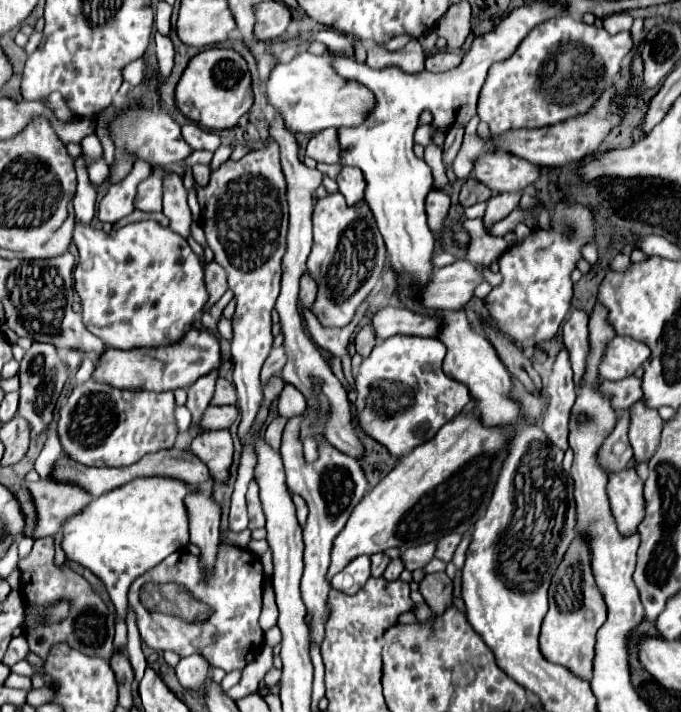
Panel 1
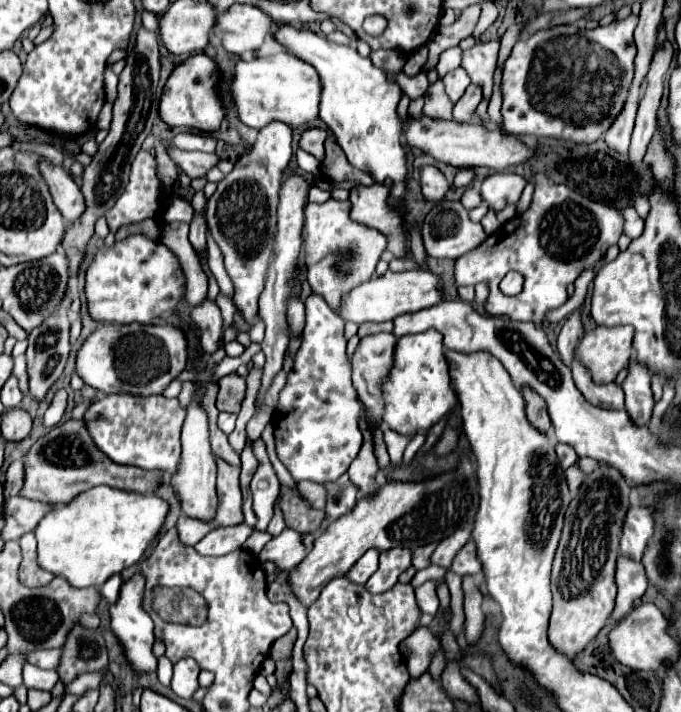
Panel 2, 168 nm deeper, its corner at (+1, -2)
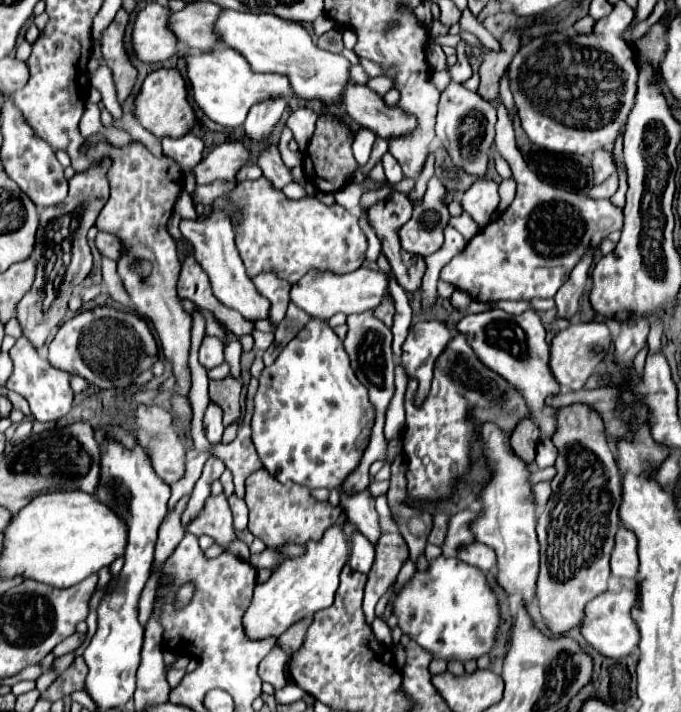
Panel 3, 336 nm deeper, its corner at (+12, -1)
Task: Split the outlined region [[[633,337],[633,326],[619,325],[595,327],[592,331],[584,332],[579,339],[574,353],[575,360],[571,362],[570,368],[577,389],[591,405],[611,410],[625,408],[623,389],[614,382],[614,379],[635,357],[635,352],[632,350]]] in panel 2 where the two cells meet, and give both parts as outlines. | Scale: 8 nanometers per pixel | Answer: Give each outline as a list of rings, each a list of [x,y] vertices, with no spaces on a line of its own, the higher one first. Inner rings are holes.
[[[631,325],[595,327],[584,332],[579,339],[574,358],[589,370],[594,383],[614,382],[619,371],[627,368],[629,361],[635,357],[633,337],[634,328]]]
[[[579,360],[571,362],[570,368],[574,383],[583,394],[584,399],[600,408],[620,410],[625,408],[624,393],[621,386],[615,382],[598,384],[591,379],[589,370],[581,365]]]

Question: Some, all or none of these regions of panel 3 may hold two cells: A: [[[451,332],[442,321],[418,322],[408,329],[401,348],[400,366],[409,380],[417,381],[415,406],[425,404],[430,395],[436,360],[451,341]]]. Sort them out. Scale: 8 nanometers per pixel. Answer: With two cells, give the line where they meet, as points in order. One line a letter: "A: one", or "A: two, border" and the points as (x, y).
A: one

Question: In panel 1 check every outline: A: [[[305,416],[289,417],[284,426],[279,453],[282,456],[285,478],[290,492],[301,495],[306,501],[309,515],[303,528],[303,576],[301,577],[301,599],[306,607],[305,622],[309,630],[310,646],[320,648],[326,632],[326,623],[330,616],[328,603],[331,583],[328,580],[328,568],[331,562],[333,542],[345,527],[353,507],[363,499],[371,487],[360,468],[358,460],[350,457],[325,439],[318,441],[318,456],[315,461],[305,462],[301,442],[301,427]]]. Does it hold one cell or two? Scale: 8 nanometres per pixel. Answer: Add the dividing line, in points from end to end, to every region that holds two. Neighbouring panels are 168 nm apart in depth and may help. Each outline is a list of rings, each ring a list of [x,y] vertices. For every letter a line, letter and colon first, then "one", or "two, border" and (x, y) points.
A: one

